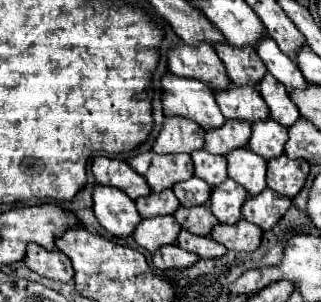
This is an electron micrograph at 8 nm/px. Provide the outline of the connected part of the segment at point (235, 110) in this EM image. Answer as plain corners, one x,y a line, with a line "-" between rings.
230,86
228,90
214,92
214,96
216,96
216,102
218,102
218,106
226,118
240,118
240,120
248,120
248,122
268,118
268,106
260,98
258,90
254,90
252,86

